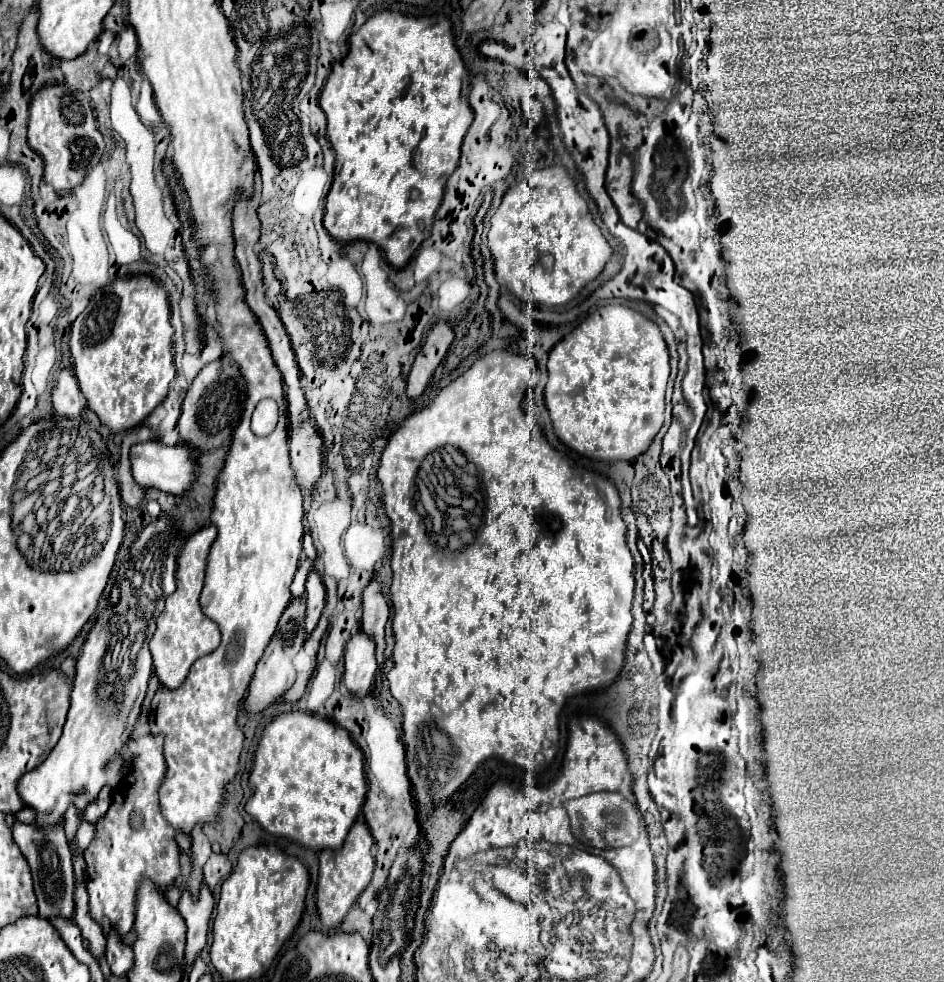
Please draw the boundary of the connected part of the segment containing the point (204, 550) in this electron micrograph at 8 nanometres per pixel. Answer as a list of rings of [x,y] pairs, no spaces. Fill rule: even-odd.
[[[210,524],[196,534],[190,536],[190,540],[184,544],[180,556],[178,556],[178,570],[176,570],[176,592],[166,600],[164,612],[156,618],[156,632],[150,640],[150,654],[154,662],[154,674],[158,676],[160,684],[176,690],[184,684],[190,666],[210,654],[220,644],[220,630],[218,626],[206,618],[198,606],[198,596],[202,592],[210,546],[216,540],[216,526]]]

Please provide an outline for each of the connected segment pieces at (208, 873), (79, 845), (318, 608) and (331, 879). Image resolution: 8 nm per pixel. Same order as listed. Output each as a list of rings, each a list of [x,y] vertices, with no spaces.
[[[212,854],[204,866],[204,884],[214,890],[218,882],[222,882],[232,870],[232,864],[224,854]]]
[[[82,822],[82,824],[78,826],[78,830],[76,830],[76,836],[74,836],[74,840],[72,840],[72,846],[74,846],[78,852],[84,852],[84,850],[88,848],[88,844],[90,844],[92,838],[94,838],[94,824]]]
[[[312,570],[308,574],[308,580],[306,580],[306,604],[308,604],[308,610],[306,610],[306,632],[310,634],[320,616],[322,616],[322,610],[324,610],[324,602],[326,602],[326,588],[322,584],[322,578],[318,576],[316,570]]]
[[[358,820],[348,836],[346,842],[340,850],[322,850],[320,852],[320,878],[318,878],[318,890],[316,890],[316,906],[320,912],[320,920],[324,926],[328,928],[336,928],[346,912],[352,908],[352,904],[356,902],[356,898],[360,896],[360,892],[368,886],[370,878],[372,878],[372,870],[374,870],[374,840],[370,836],[370,830],[366,826],[366,822]]]

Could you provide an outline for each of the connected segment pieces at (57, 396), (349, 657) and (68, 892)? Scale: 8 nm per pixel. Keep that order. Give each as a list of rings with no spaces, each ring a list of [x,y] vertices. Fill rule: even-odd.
[[[64,368],[60,372],[56,388],[52,390],[52,404],[54,404],[54,412],[58,416],[76,418],[82,414],[86,400],[78,388],[74,368]]]
[[[362,630],[350,636],[346,644],[344,664],[346,664],[346,672],[342,682],[348,688],[348,692],[366,694],[374,684],[378,662],[374,658],[374,642],[370,642],[370,638],[362,634]]]
[[[16,820],[12,824],[12,836],[32,870],[34,890],[36,890],[38,908],[40,908],[38,916],[72,918],[72,908],[74,908],[74,902],[72,902],[74,876],[72,874],[74,874],[74,870],[72,870],[72,852],[68,848],[64,828],[54,826],[54,830],[38,830],[38,826],[34,826],[34,824],[24,824],[24,822]]]

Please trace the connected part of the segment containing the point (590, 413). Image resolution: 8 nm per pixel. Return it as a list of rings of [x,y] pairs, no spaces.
[[[610,304],[592,312],[578,328],[552,348],[548,374],[544,398],[554,432],[568,448],[582,456],[602,462],[634,460],[648,450],[664,424],[664,392],[670,376],[668,346],[660,328],[628,306]]]

